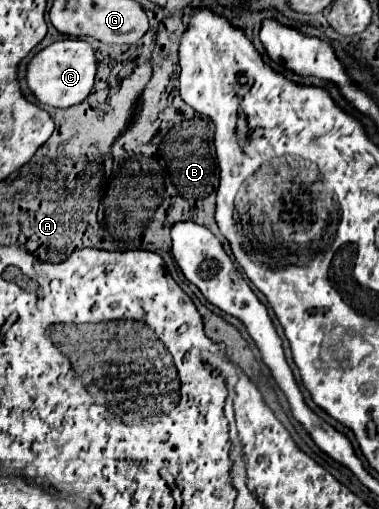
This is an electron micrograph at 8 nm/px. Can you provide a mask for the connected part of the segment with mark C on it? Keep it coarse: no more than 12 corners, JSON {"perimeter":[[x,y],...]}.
{"perimeter":[[82,38],[58,40],[26,68],[48,106],[82,102],[96,76]]}

